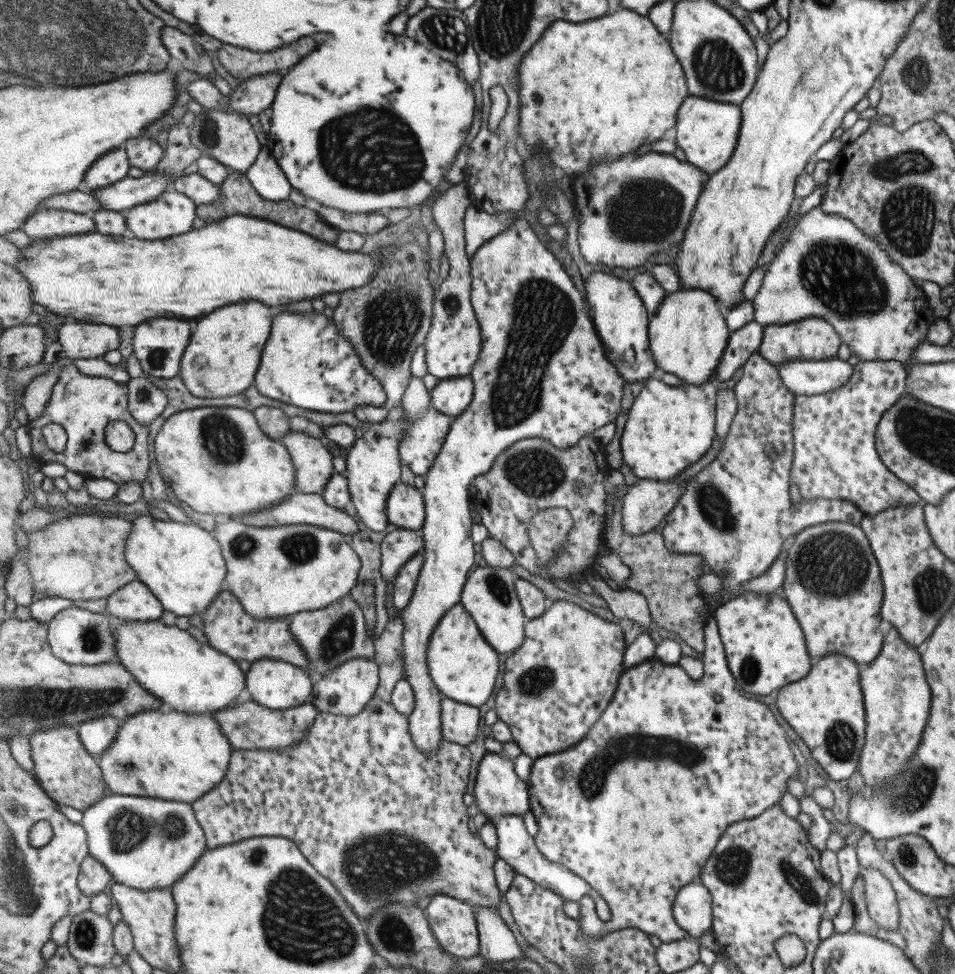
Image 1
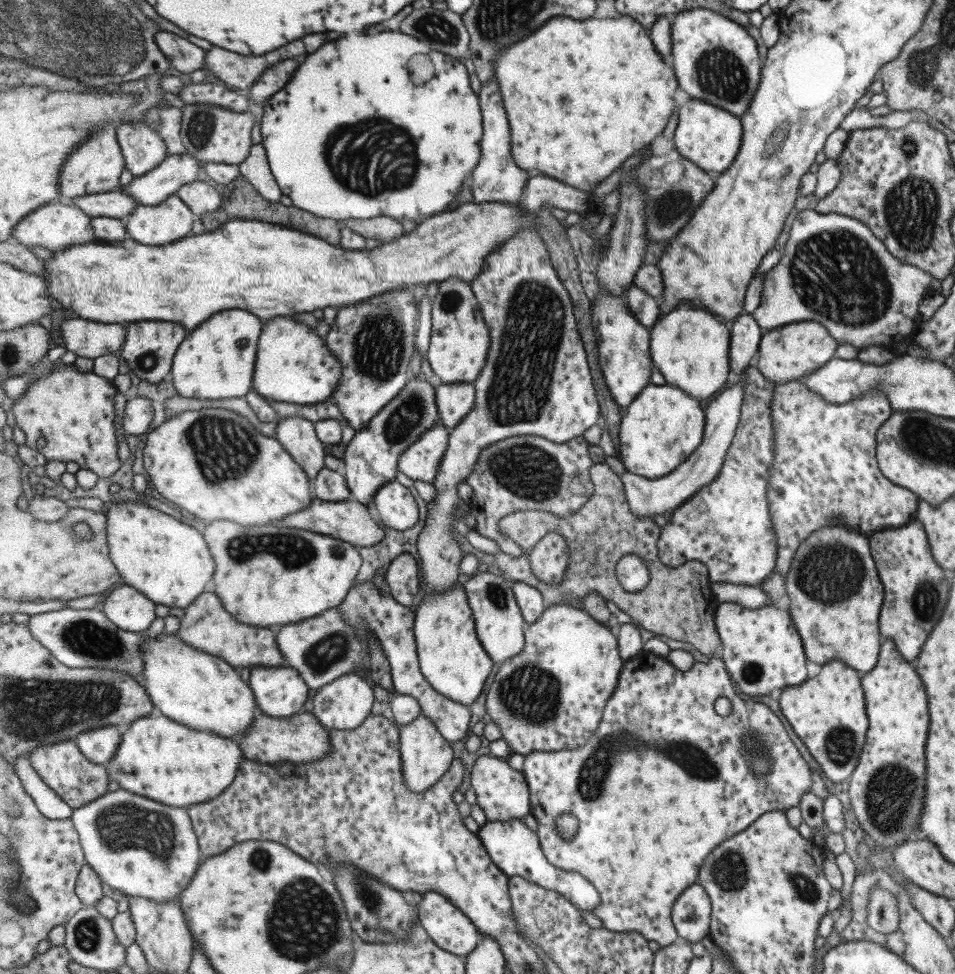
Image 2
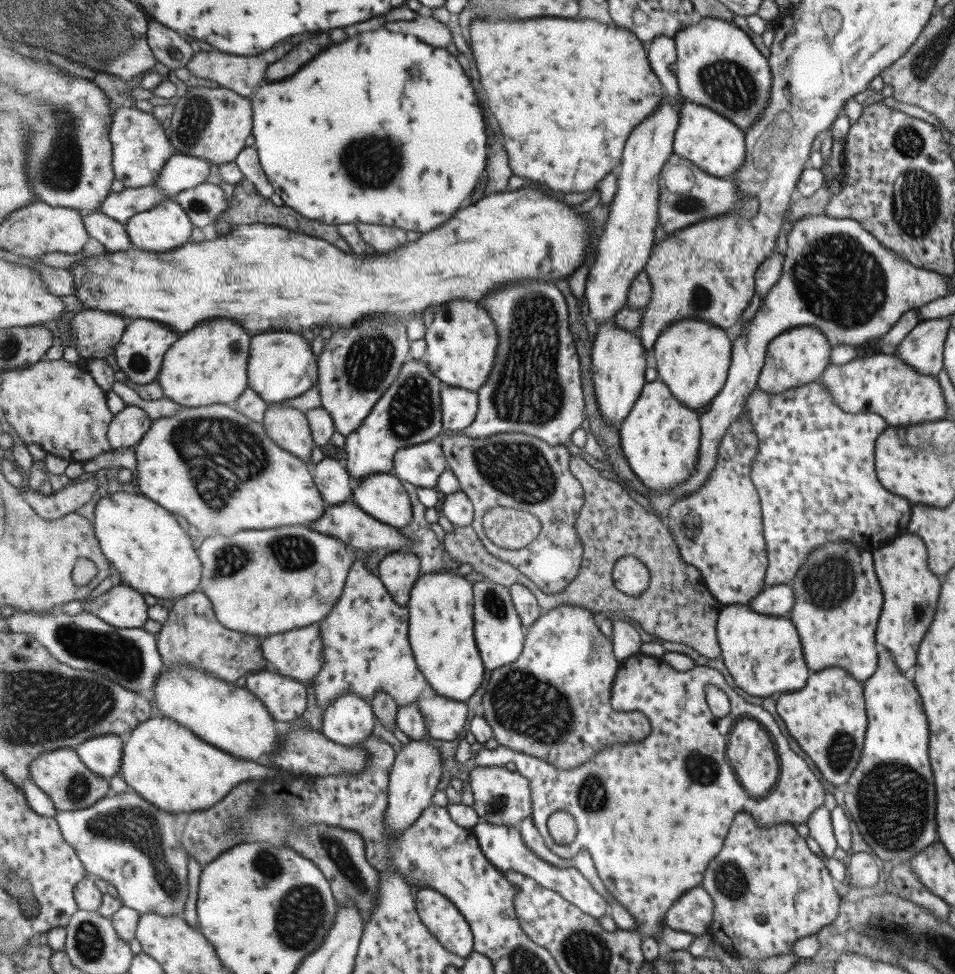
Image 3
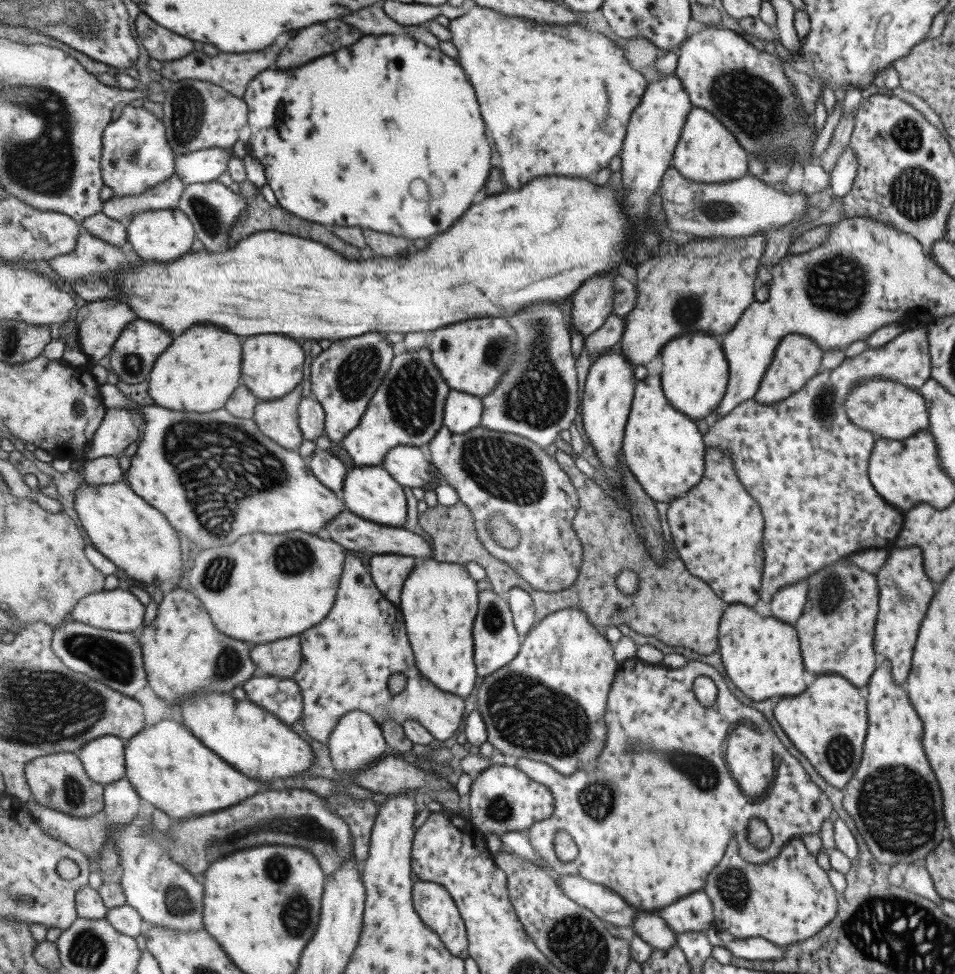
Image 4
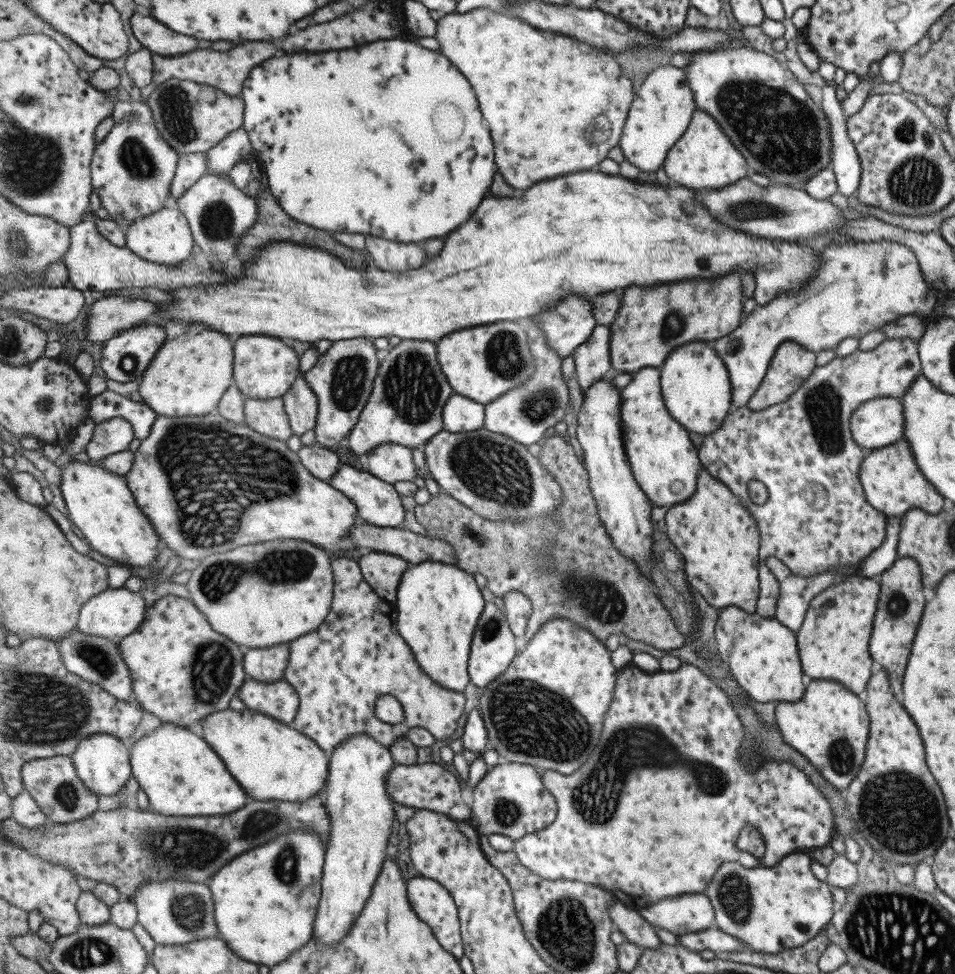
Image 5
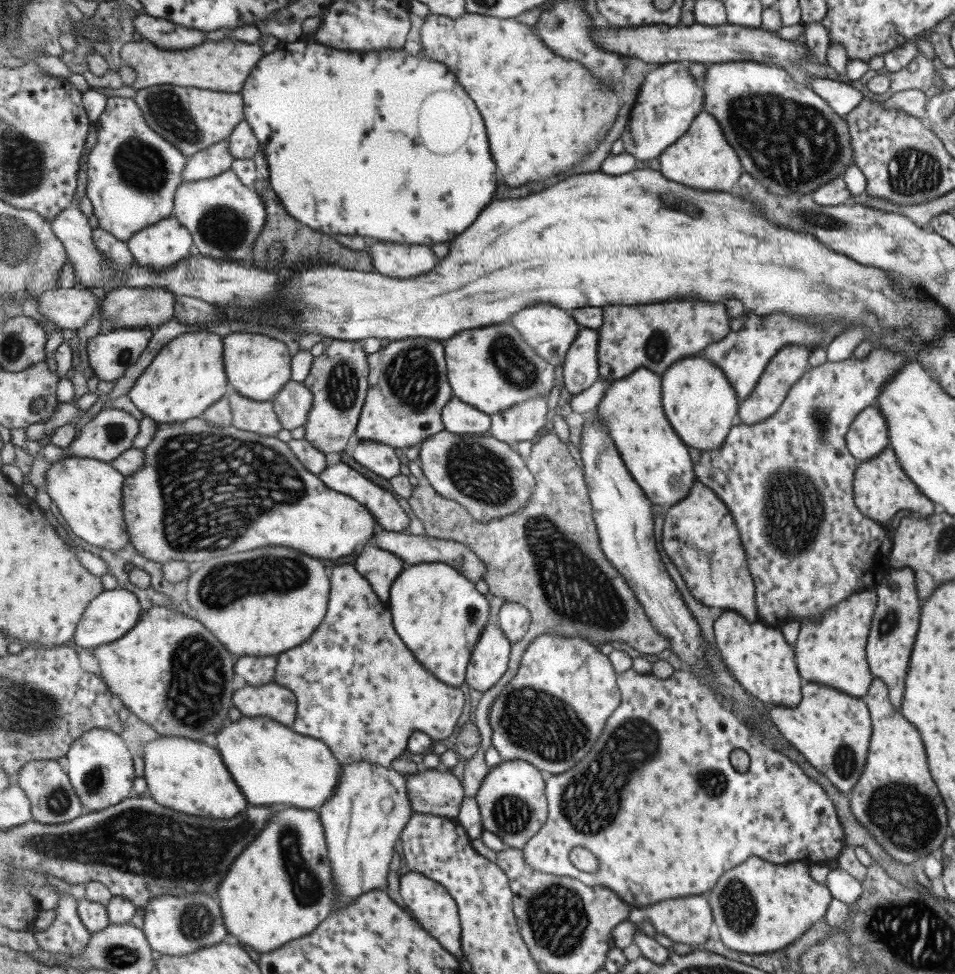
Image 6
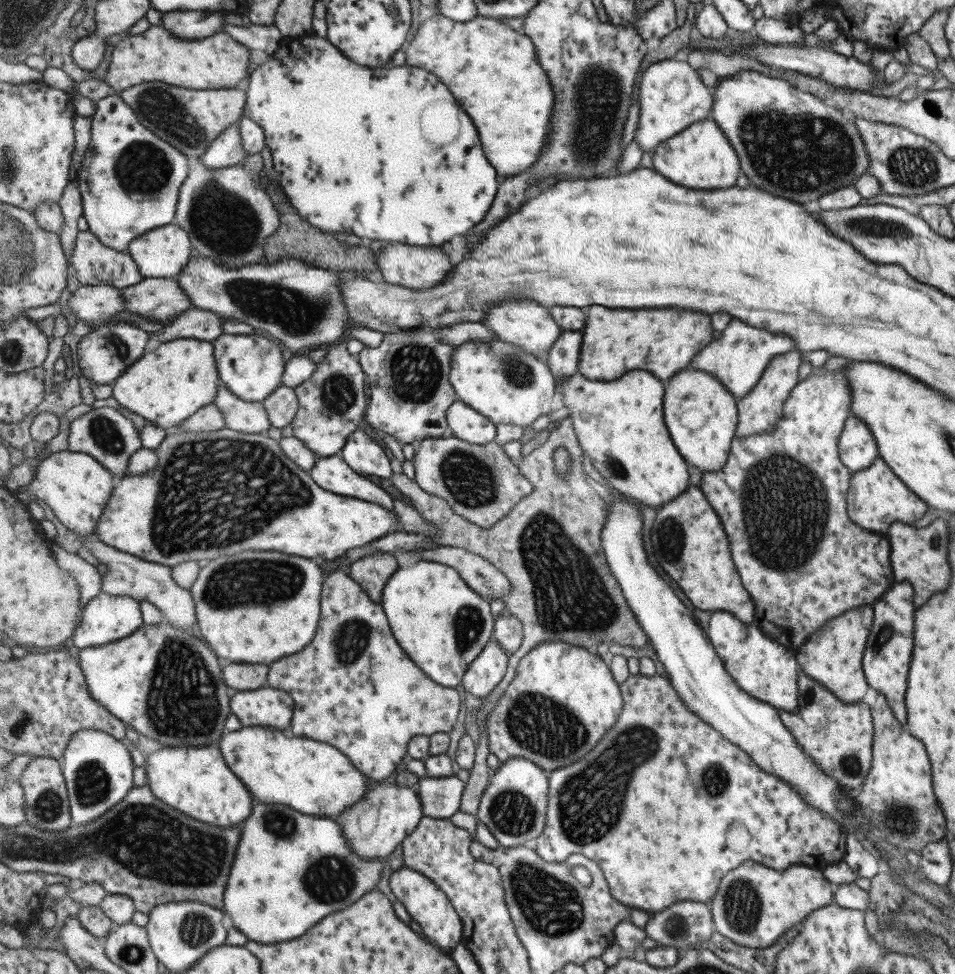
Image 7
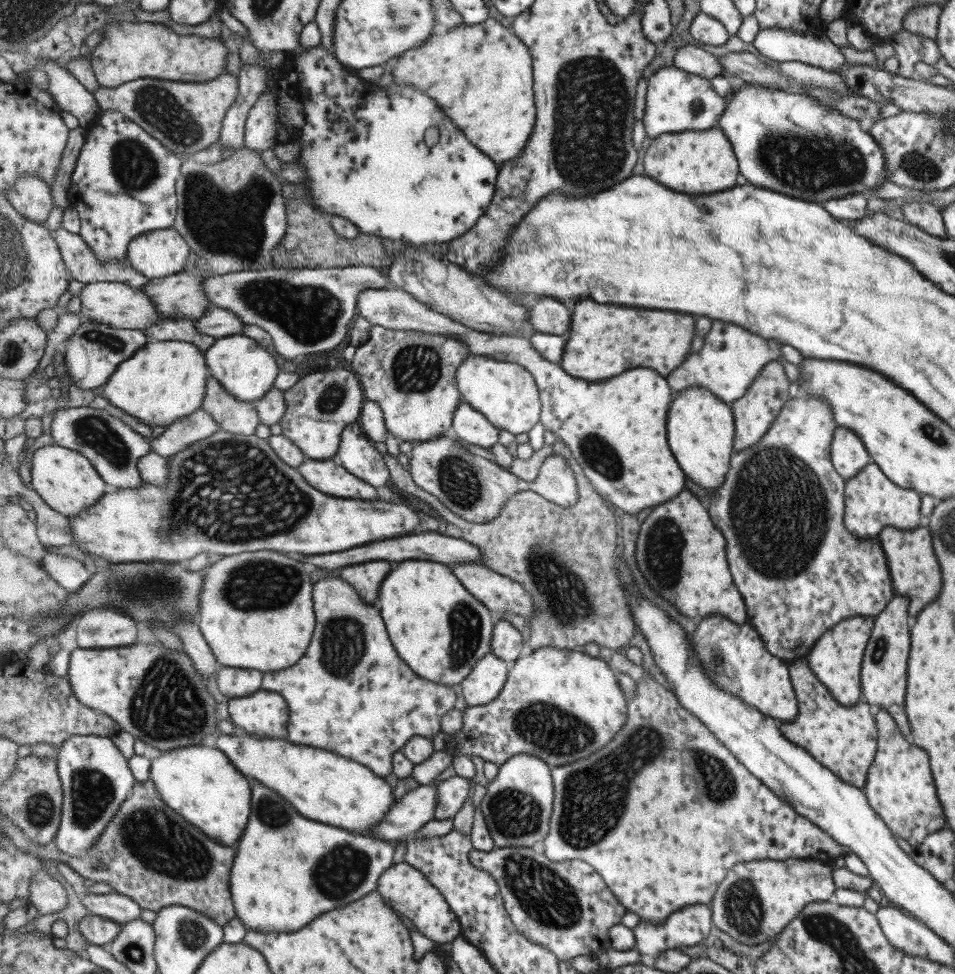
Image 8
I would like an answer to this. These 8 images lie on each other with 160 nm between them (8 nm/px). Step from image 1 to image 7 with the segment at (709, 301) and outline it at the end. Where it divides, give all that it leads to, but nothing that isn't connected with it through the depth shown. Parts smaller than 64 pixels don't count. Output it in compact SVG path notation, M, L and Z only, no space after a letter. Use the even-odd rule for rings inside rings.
M689 367L666 382L666 423L679 452L702 472L721 470L730 458L738 432L738 399L716 376L704 370Z

